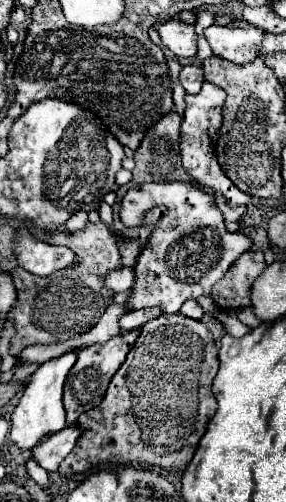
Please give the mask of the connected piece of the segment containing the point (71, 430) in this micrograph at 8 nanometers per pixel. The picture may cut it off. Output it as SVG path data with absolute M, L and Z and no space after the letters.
M65 427L59 433L53 433L47 441L39 443L31 449L31 457L41 465L45 471L57 471L59 463L67 457L67 453L75 447L77 437L81 437L83 429L79 427Z

